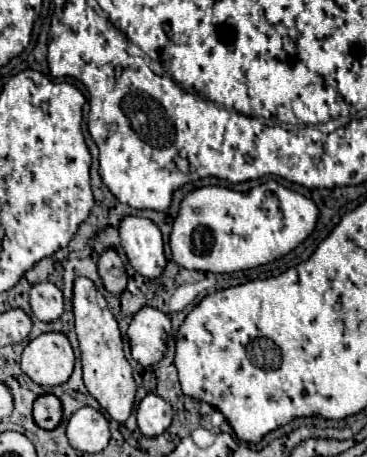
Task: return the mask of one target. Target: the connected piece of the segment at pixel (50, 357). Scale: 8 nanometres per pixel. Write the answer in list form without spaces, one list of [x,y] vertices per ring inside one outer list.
[[[41,334],[21,354],[21,370],[41,386],[59,386],[73,374],[75,356],[65,334]]]

